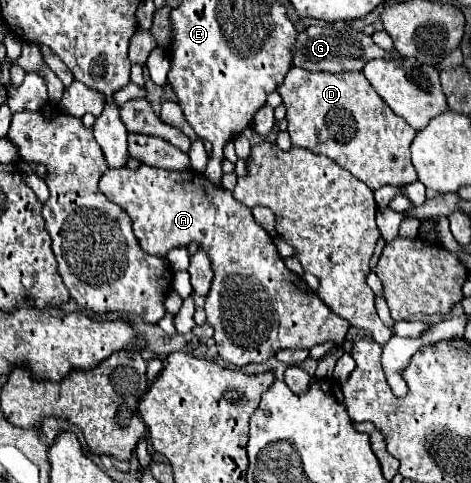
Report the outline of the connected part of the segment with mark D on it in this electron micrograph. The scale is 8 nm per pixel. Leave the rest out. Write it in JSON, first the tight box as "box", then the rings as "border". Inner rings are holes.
{"box":[277,67,417,191],"border":[[[293,67],[285,75],[285,81],[277,89],[277,93],[287,107],[285,119],[289,123],[287,131],[293,139],[293,145],[307,147],[313,153],[321,153],[333,159],[339,167],[347,169],[353,177],[361,179],[373,191],[386,185],[400,187],[405,183],[417,181],[417,173],[411,165],[409,155],[409,145],[415,137],[415,131],[401,117],[397,117],[381,101],[381,97],[377,97],[377,93],[373,93],[373,87],[363,73],[321,73]]]}

